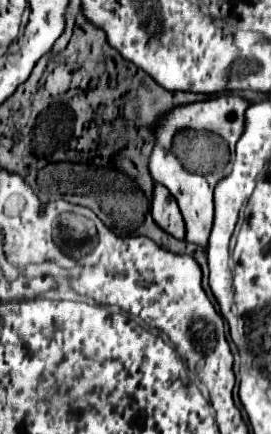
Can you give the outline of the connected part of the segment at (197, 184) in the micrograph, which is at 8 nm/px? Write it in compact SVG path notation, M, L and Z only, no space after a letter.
M221 95L207 101L177 107L155 125L155 149L151 153L151 175L175 197L187 227L187 241L207 247L213 225L213 191L217 181L229 175L233 151L245 129L245 111L251 103L239 95Z

